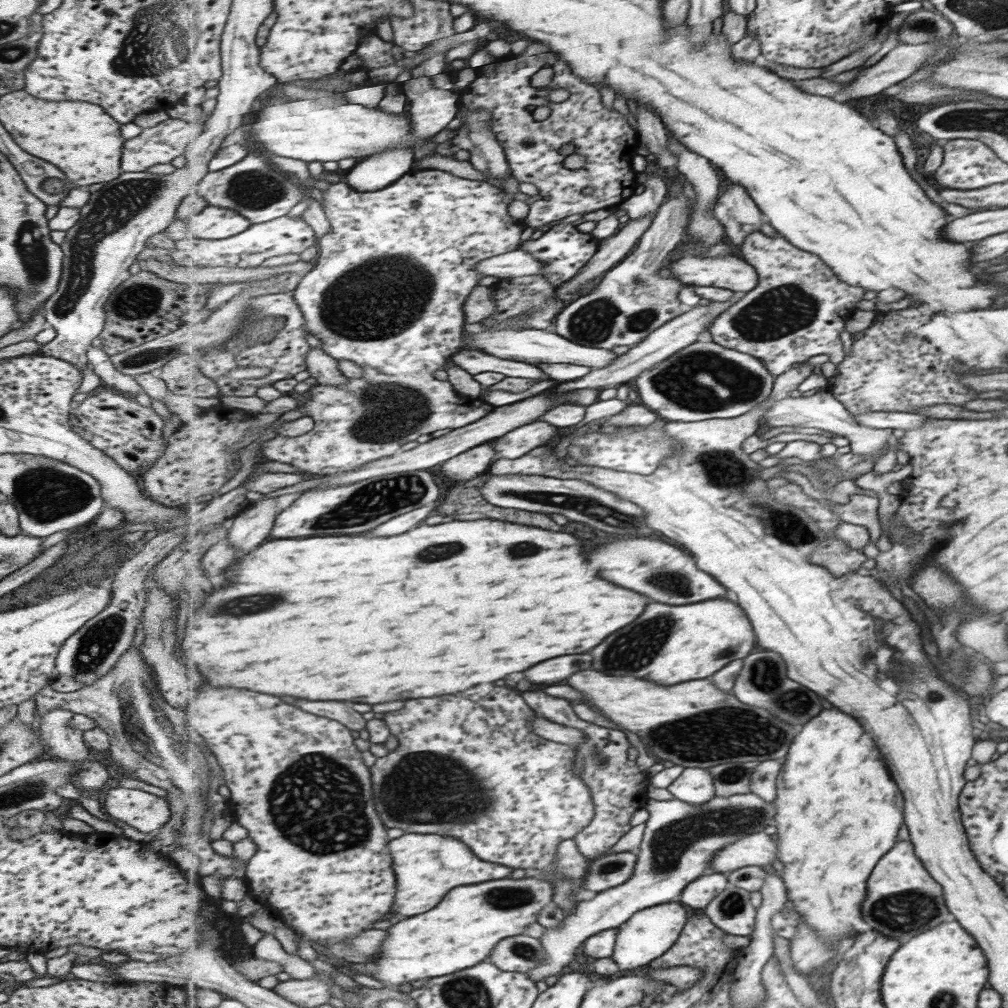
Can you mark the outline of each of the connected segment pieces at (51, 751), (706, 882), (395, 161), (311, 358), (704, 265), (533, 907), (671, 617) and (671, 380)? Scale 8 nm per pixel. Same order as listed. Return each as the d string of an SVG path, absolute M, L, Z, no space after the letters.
M53 709L41 716L39 730L45 741L45 757L65 760L83 761L91 753L84 746L82 732L69 727L73 713L63 709Z
M709 872L687 886L683 891L681 903L692 908L707 908L730 883L728 874Z
M389 150L367 160L358 160L346 176L349 183L359 192L375 192L391 186L403 178L415 162L413 150Z
M321 345L310 349L308 352L308 372L316 378L318 384L339 385L349 382L350 379L343 376L339 370L338 359L325 352Z
M740 253L717 258L689 255L681 260L671 261L668 268L685 286L715 286L717 280L717 288L745 294L755 291L759 286L757 269L745 261Z
M527 877L524 879L491 880L487 884L469 884L451 890L451 896L439 904L439 908L423 914L407 918L395 924L389 930L387 942L383 942L381 958L371 962L368 967L370 976L376 978L384 987L398 988L401 984L410 984L423 978L434 979L438 976L447 976L466 968L474 967L490 958L494 948L503 939L525 934L525 930L538 922L541 911L554 902L554 884L549 880Z
M718 598L681 606L653 602L635 624L615 632L615 636L609 636L593 650L593 668L611 672L613 676L633 674L671 686L709 678L734 660L747 658L756 649L756 632L750 617L741 605L731 600Z
M703 338L642 372L636 386L643 405L657 410L659 417L671 422L697 422L734 419L761 407L769 402L775 377L757 357Z

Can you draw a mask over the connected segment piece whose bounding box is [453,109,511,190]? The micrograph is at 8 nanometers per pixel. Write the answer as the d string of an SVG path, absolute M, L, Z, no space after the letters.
M487 109L467 110L465 126L453 142L471 152L473 166L486 174L485 181L504 190L504 178L511 170L502 141L497 140L495 133L491 134L493 119Z

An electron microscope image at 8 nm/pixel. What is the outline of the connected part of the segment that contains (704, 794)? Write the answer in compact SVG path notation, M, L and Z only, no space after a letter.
M685 768L679 779L666 788L674 798L702 805L716 795L715 783L709 769Z

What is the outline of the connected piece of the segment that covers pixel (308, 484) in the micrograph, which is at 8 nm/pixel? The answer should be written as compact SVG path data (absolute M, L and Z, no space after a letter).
M541 394L529 400L523 400L519 404L508 404L502 407L494 407L494 410L489 415L485 415L483 419L467 425L463 428L452 430L449 434L439 438L431 438L425 443L419 444L417 447L409 451L399 451L393 458L382 458L366 464L365 466L349 470L347 472L338 472L332 475L319 476L315 478L307 478L299 484L299 488L303 488L303 492L307 490L315 490L315 488L325 488L325 486L341 486L341 484L353 484L374 476L386 475L389 472L403 472L412 470L427 470L433 466L441 466L447 460L452 459L455 455L465 452L467 449L474 446L485 444L487 441L494 442L497 438L501 438L504 434L509 434L513 429L519 426L525 426L533 420L539 420L543 414L547 414L547 410L553 410L555 406L559 406L559 402L555 396L549 394Z

